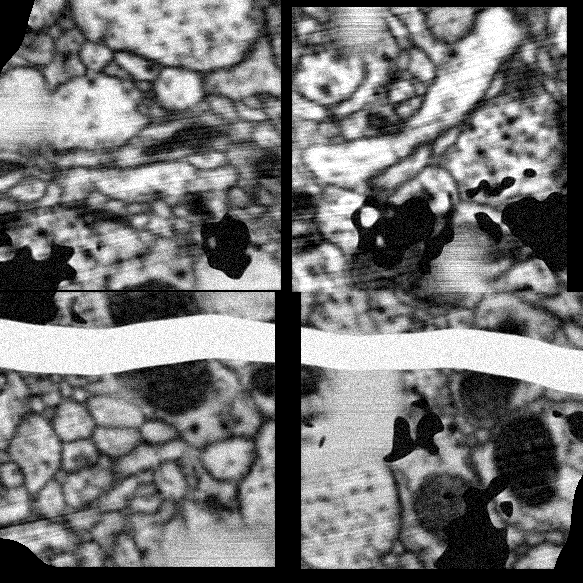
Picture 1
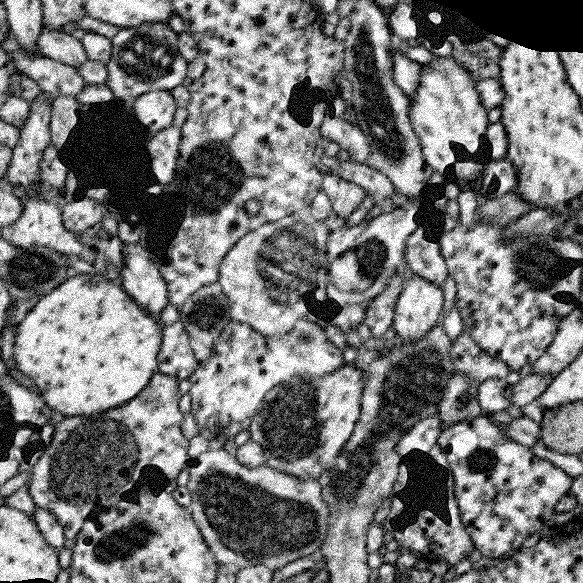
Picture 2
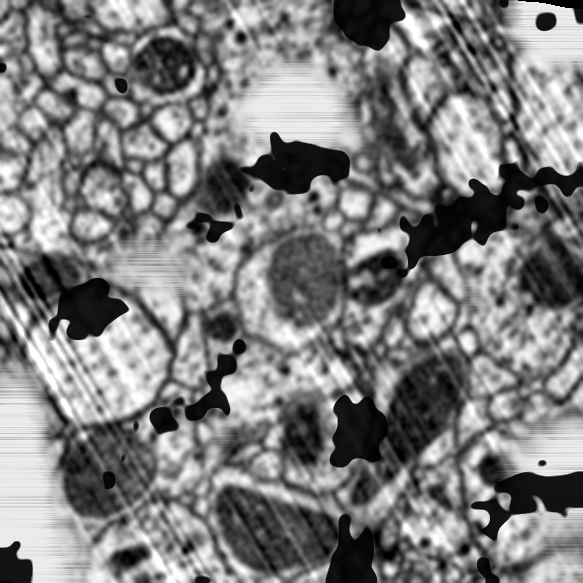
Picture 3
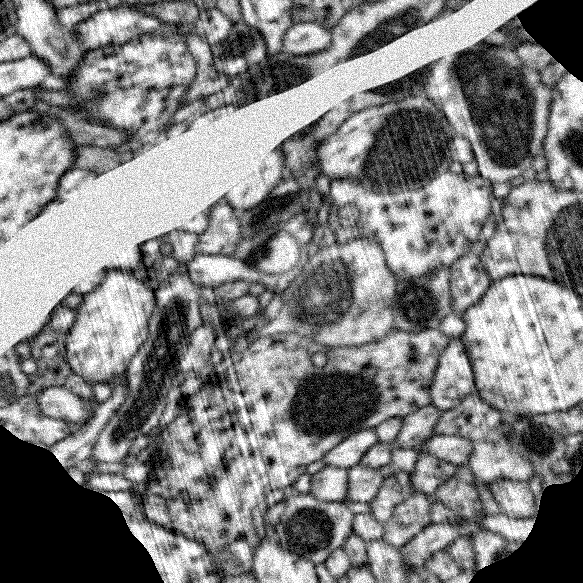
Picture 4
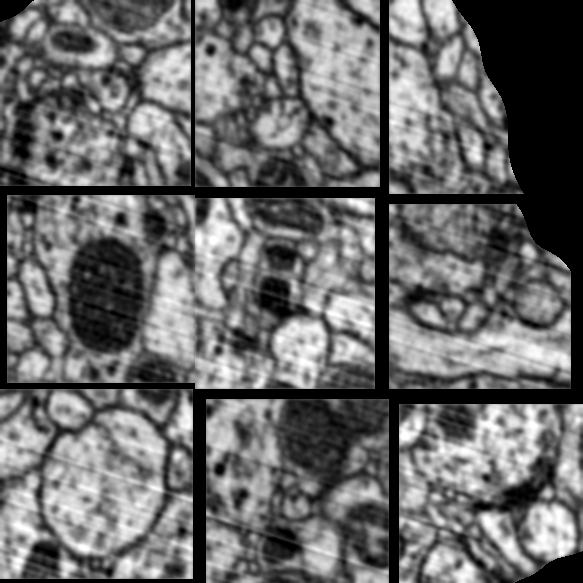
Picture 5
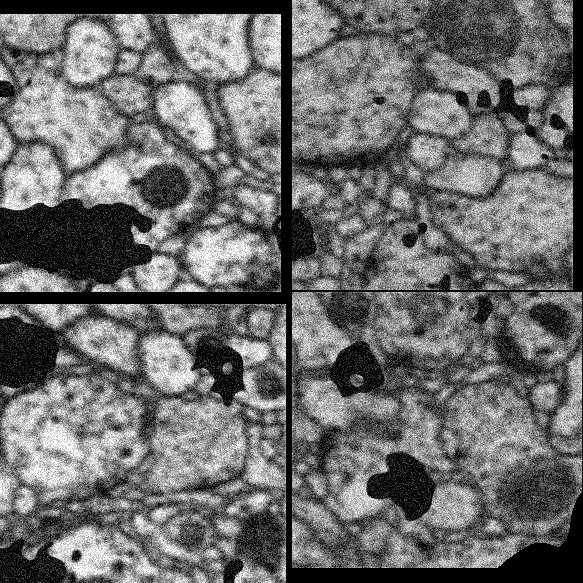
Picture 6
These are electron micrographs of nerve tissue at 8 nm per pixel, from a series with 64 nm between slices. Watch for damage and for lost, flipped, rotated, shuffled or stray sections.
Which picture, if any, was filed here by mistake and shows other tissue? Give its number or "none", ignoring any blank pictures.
6

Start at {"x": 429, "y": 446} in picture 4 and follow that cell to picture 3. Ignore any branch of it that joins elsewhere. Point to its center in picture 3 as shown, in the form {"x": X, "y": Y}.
{"x": 90, "y": 226}

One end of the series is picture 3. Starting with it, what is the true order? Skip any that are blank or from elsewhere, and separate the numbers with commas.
3, 2, 4, 1, 5

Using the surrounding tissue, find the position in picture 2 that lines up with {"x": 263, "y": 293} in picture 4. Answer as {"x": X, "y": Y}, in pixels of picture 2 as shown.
{"x": 341, "y": 229}

